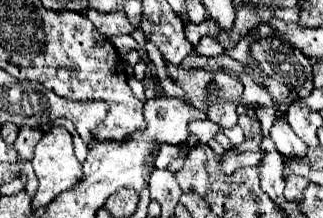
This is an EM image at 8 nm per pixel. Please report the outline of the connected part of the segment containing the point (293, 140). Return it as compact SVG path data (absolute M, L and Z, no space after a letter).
M277 120L269 136L275 142L277 152L281 152L285 158L303 158L307 154L307 146L297 138L287 120Z

